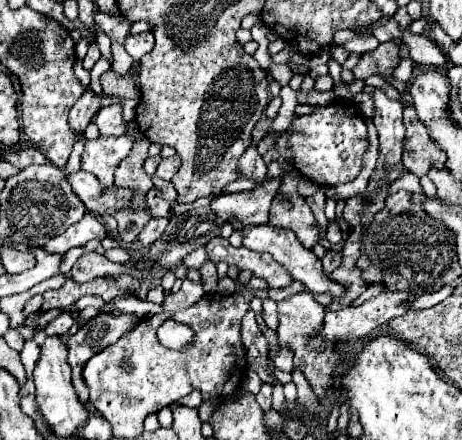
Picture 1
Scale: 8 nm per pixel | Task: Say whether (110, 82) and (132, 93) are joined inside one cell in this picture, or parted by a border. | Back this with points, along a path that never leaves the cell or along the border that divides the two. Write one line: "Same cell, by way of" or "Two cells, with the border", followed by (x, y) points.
Same cell, by way of (121, 89)

